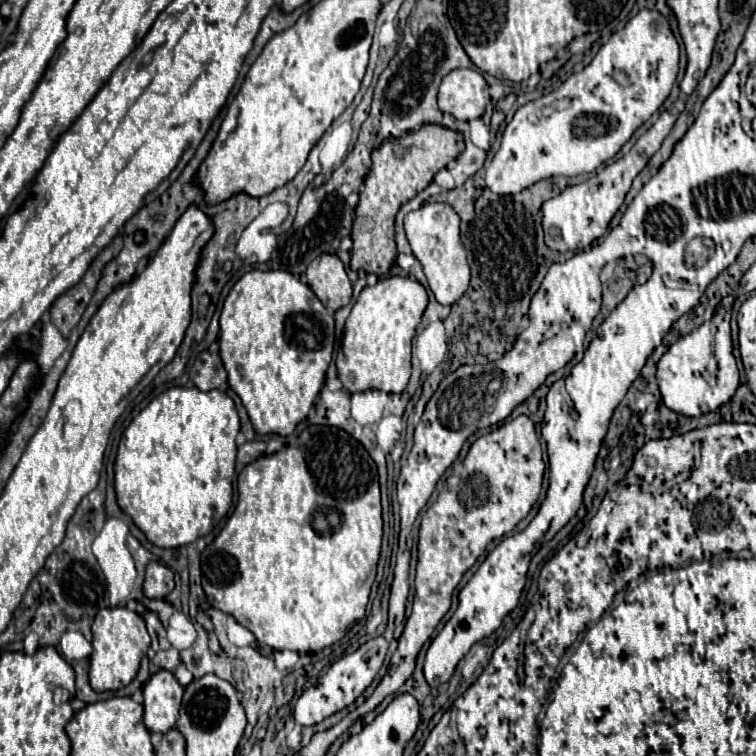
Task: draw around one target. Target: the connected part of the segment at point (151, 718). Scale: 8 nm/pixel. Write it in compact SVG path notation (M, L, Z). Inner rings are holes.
M159 669L143 685L143 723L151 733L165 733L175 727L183 687L171 671Z

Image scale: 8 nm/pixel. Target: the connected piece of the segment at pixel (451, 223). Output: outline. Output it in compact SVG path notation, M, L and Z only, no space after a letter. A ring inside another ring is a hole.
M429 203L417 211L411 211L403 219L403 227L407 233L407 241L413 249L413 255L423 265L423 273L427 277L429 289L441 305L453 305L469 287L471 271L467 265L465 249L459 239L459 219L457 213L445 203ZM433 251L439 255L433 257Z

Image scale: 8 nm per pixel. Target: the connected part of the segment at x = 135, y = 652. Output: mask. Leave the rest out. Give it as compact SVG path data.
M107 607L95 615L91 633L93 633L91 639L93 651L89 655L89 685L97 693L123 689L135 679L139 663L151 643L143 617L125 607L113 607L113 609Z

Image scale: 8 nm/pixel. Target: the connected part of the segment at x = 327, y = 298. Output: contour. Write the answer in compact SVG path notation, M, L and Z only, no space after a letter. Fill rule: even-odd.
M319 255L305 271L307 285L331 311L345 307L351 299L351 281L337 255Z

